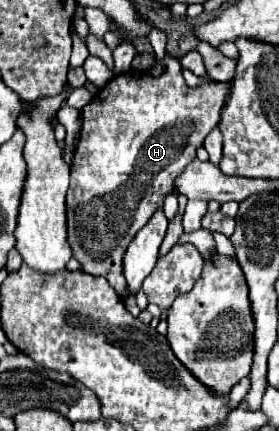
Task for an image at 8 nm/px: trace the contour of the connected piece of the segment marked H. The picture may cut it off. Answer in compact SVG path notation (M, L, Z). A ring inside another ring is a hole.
M166 51L166 72L160 76L160 78L152 78L148 72L124 72L124 74L118 74L114 76L98 94L96 98L86 104L82 108L82 116L84 116L84 126L82 126L82 132L80 132L80 144L78 144L78 150L74 154L74 160L72 160L72 172L70 172L70 188L68 188L68 194L66 194L66 204L68 204L68 238L72 242L72 248L74 248L74 258L82 264L82 270L88 272L88 274L94 274L94 276L104 276L108 278L108 282L112 286L116 286L116 292L122 296L120 288L124 286L124 274L122 274L122 256L124 256L124 250L128 246L128 242L136 236L136 232L140 228L144 228L148 224L148 220L152 218L152 214L156 210L162 208L164 200L168 194L174 194L176 192L176 178L184 172L184 168L196 158L196 148L202 146L206 134L218 124L220 120L220 110L224 106L224 96L226 96L226 90L228 90L228 84L226 82L210 82L210 84L202 84L202 86L196 86L196 88L188 88L184 78L182 78L182 68L178 64L178 60Z

